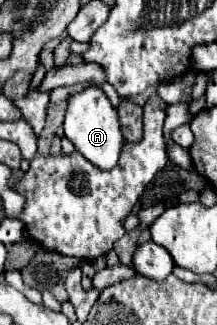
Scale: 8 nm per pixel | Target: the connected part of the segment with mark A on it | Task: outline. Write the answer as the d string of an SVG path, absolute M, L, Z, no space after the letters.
M86 87L84 91L72 93L68 97L66 115L64 115L64 137L72 141L78 153L82 153L90 163L94 163L100 169L112 169L118 163L120 147L124 143L124 137L120 133L120 121L118 115L108 101L106 93L100 87Z

